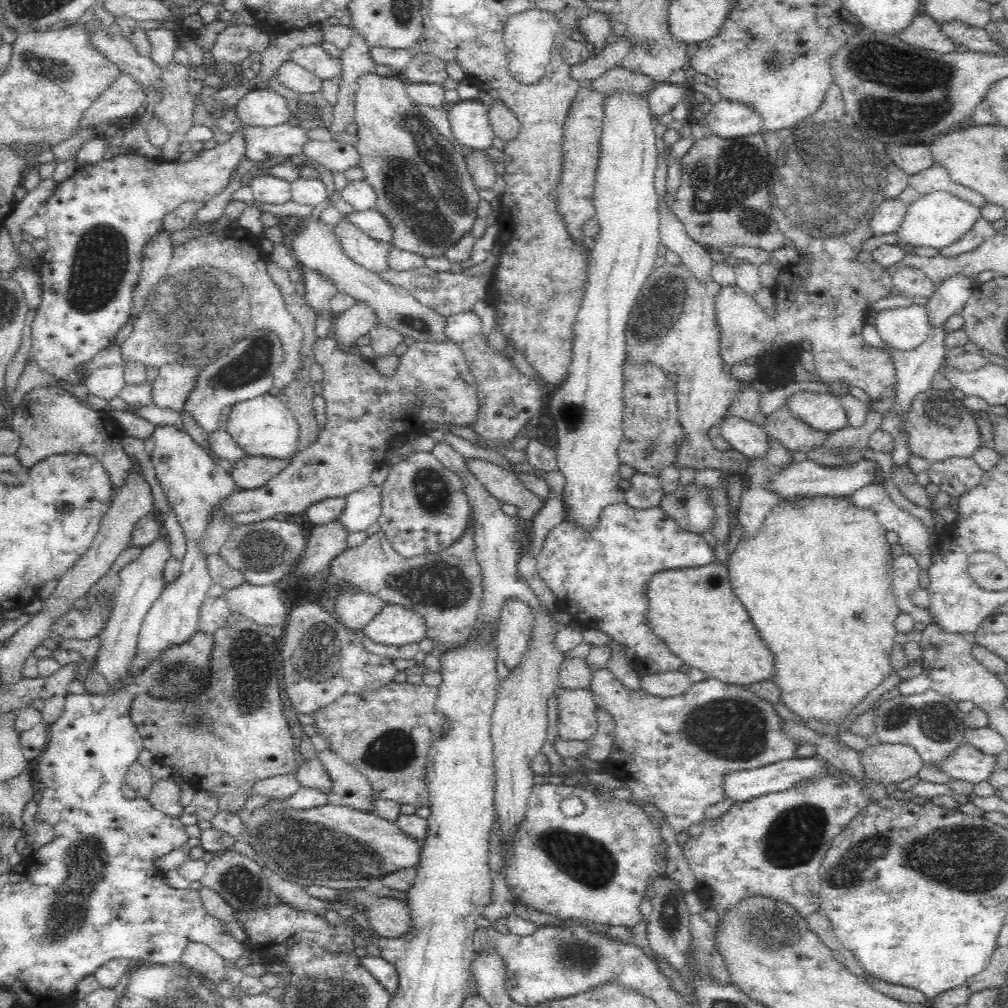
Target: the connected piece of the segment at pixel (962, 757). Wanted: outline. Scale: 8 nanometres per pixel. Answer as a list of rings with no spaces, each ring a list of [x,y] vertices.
[[[964,742],[937,767],[952,779],[976,784],[998,770],[998,755],[984,755],[975,746]]]

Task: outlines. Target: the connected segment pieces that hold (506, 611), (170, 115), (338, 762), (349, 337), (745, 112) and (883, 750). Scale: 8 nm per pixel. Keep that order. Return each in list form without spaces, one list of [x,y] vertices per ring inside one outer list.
[[[518,598],[506,599],[502,605],[497,631],[494,633],[497,656],[513,671],[522,660],[531,639],[534,615],[531,608]]]
[[[172,60],[168,68],[162,71],[165,88],[161,92],[163,95],[162,100],[155,107],[154,116],[158,117],[166,125],[169,132],[168,140],[160,148],[162,149],[162,158],[166,161],[177,160],[178,155],[181,153],[179,147],[186,142],[186,133],[194,124],[192,115],[194,114],[194,102],[187,87],[188,80],[191,79],[189,77],[189,67]]]
[[[332,749],[317,751],[332,783],[331,792],[342,796],[342,804],[372,813],[372,787],[368,779]]]
[[[354,303],[348,310],[337,314],[334,321],[334,339],[342,350],[353,350],[360,344],[361,337],[369,334],[378,324],[372,307]]]
[[[727,99],[713,104],[712,110],[701,121],[710,132],[720,138],[736,138],[758,134],[762,128],[759,112],[744,103]]]
[[[878,743],[871,745],[861,751],[860,758],[866,778],[886,785],[917,776],[924,766],[919,752],[907,744]]]

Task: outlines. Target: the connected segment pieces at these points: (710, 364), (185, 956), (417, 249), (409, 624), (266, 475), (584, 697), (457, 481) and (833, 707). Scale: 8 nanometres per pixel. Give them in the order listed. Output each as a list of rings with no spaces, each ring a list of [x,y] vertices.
[[[667,262],[661,267],[655,267],[648,280],[643,284],[642,292],[636,299],[625,330],[625,360],[631,362],[650,362],[658,365],[667,374],[674,374],[677,386],[677,405],[679,406],[679,425],[683,429],[684,436],[676,445],[675,466],[684,468],[692,466],[697,471],[711,468],[722,471],[722,468],[730,468],[731,474],[743,474],[746,471],[744,460],[738,458],[738,454],[732,454],[732,460],[726,460],[730,456],[715,450],[708,429],[718,424],[726,416],[730,403],[735,396],[746,386],[740,384],[740,379],[730,376],[724,371],[721,359],[721,328],[717,325],[717,315],[714,312],[714,304],[717,294],[721,291],[721,284],[710,278],[699,281],[690,272],[684,263],[681,265],[669,265]]]
[[[191,941],[182,954],[181,964],[209,978],[215,986],[227,980],[225,961],[209,945]]]
[[[362,72],[362,76],[358,76],[353,118],[353,130],[358,136],[358,166],[365,173],[365,181],[372,185],[376,193],[376,210],[386,217],[393,228],[391,247],[424,258],[442,256],[445,250],[476,227],[476,207],[481,198],[468,172],[466,160],[410,101],[406,85],[407,82],[399,74],[382,76],[374,72]]]
[[[386,604],[362,632],[375,643],[402,646],[426,638],[427,623],[416,611],[399,604]]]
[[[244,456],[240,460],[234,462],[232,466],[234,469],[231,472],[231,479],[234,480],[235,487],[242,490],[253,490],[256,488],[261,488],[270,478],[273,478],[276,474],[282,472],[286,469],[286,466],[290,464],[292,456],[290,459],[270,459],[268,457],[256,457],[256,456]]]
[[[560,688],[557,703],[560,739],[584,741],[596,734],[597,707],[590,689]]]
[[[416,452],[406,456],[406,459],[401,460],[395,466],[390,467],[386,481],[381,486],[381,514],[380,517],[378,517],[376,524],[379,530],[385,532],[385,537],[390,541],[390,544],[393,545],[394,551],[396,551],[398,555],[409,559],[415,556],[437,553],[442,549],[448,548],[451,544],[454,544],[454,541],[457,541],[459,537],[463,535],[463,532],[467,529],[467,525],[470,524],[470,520],[472,520],[471,514],[472,507],[470,507],[470,502],[466,495],[466,485],[464,484],[464,481],[462,481],[462,478],[452,470],[445,468],[431,452]]]
[[[818,496],[808,497],[802,501],[780,502],[770,513],[766,520],[753,537],[742,536],[742,540],[736,546],[732,554],[729,554],[725,564],[729,571],[730,582],[734,594],[742,601],[746,612],[750,612],[750,621],[757,628],[758,636],[765,641],[770,652],[774,652],[774,672],[772,681],[780,700],[785,707],[790,709],[794,715],[799,716],[804,724],[815,720],[828,723],[832,730],[842,727],[848,719],[851,711],[863,701],[874,688],[892,673],[894,670],[891,663],[891,652],[895,645],[894,636],[897,631],[894,620],[901,612],[891,589],[893,583],[893,558],[890,553],[890,545],[886,541],[887,530],[878,522],[876,514],[869,509],[858,509],[844,496]]]

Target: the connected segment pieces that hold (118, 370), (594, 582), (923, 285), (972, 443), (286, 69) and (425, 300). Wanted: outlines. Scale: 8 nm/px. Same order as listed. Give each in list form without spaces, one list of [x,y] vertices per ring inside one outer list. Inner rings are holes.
[[[100,365],[85,377],[84,386],[90,394],[95,394],[104,400],[112,400],[119,396],[124,388],[124,367],[119,365]]]
[[[621,501],[606,506],[593,529],[583,529],[573,522],[561,521],[547,532],[542,550],[536,557],[539,577],[556,595],[556,607],[568,613],[572,620],[582,622],[582,628],[597,628],[598,632],[606,632],[606,636],[631,648],[636,658],[648,656],[648,664],[644,666],[652,670],[646,670],[646,674],[676,671],[682,666],[682,659],[670,652],[665,641],[648,625],[649,599],[646,582],[661,571],[702,567],[713,562],[715,558],[712,556],[712,549],[702,535],[682,529],[659,506],[636,509]]]
[[[899,265],[891,274],[891,282],[901,295],[915,299],[924,297],[929,299],[933,296],[937,286],[928,278],[928,275],[918,268],[902,267]]]
[[[932,387],[915,396],[904,421],[904,431],[907,433],[912,455],[924,458],[930,464],[951,457],[973,458],[974,452],[978,452],[984,444],[972,411],[964,407],[962,401],[947,390]]]
[[[291,58],[278,66],[275,75],[284,88],[293,90],[295,93],[321,92],[323,79],[299,67],[298,63]]]
[[[426,265],[407,271],[388,269],[379,272],[379,275],[382,280],[405,288],[420,304],[433,308],[434,311],[445,317],[471,311],[478,301],[486,300],[492,279],[491,273],[478,279],[478,277],[466,276],[463,273],[430,270]]]

